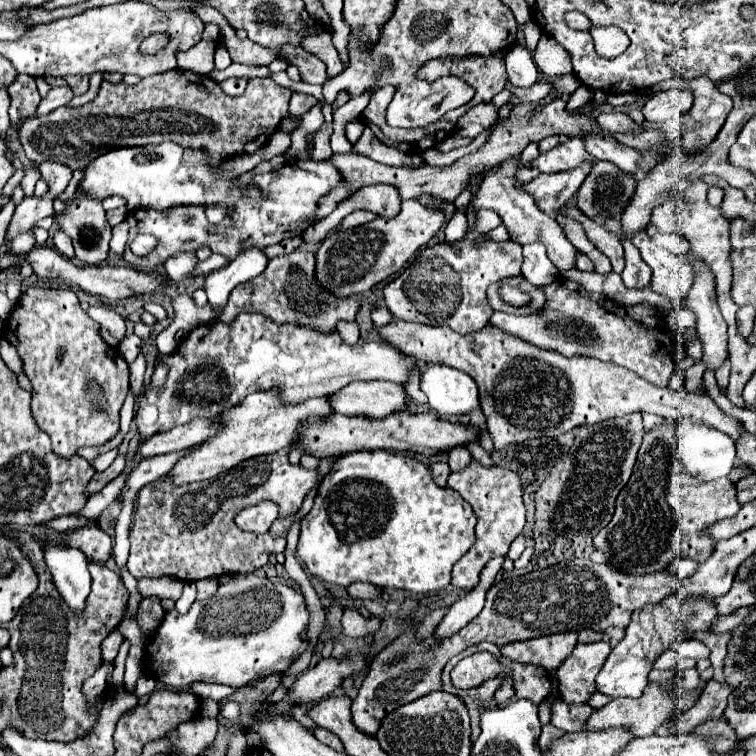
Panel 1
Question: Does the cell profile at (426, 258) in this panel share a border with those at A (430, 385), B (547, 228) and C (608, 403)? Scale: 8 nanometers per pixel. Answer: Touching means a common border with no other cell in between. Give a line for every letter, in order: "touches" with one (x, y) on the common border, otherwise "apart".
A: apart
B: touches (515, 242)
C: touches (441, 325)

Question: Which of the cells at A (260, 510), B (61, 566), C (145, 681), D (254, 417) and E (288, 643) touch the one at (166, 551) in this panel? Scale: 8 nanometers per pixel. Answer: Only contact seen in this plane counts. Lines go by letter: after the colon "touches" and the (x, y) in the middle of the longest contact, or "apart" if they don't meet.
A: touches (251, 506)
B: apart
C: apart
D: touches (223, 471)
E: touches (243, 574)

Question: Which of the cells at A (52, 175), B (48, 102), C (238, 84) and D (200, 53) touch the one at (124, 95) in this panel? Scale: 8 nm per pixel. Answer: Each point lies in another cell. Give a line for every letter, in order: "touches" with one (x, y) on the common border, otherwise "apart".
A: touches (58, 163)
B: touches (51, 111)
C: touches (231, 95)
D: touches (192, 71)

